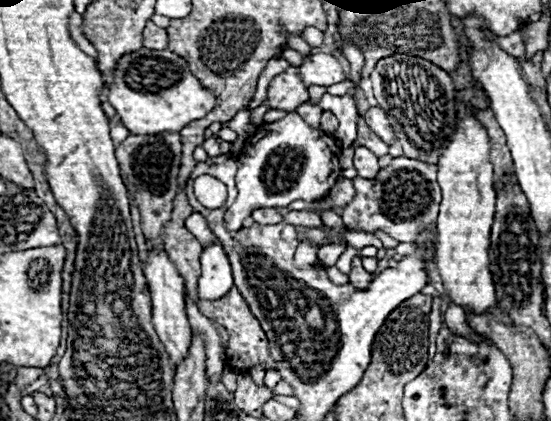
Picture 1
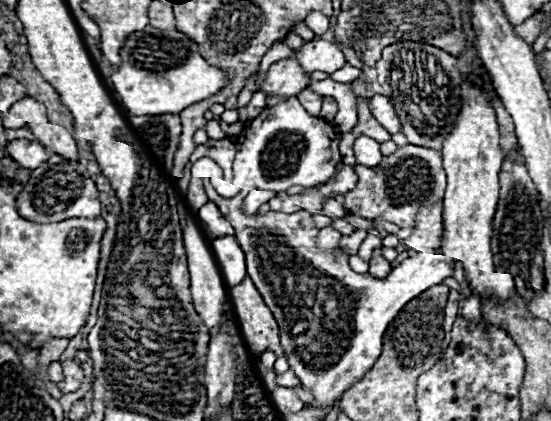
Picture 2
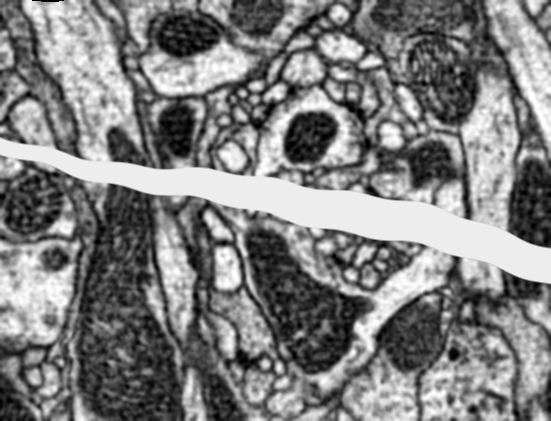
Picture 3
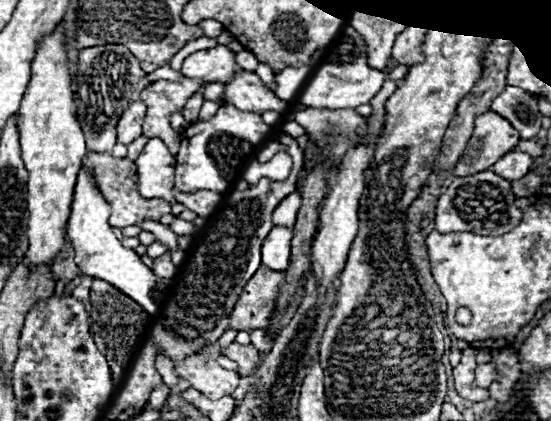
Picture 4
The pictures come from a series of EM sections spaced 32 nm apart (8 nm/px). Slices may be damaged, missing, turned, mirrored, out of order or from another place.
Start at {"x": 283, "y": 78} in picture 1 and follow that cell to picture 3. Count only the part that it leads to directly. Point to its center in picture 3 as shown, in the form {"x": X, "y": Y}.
{"x": 306, "y": 68}

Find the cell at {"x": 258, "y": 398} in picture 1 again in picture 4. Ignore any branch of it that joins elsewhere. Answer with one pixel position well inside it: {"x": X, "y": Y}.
{"x": 246, "y": 357}

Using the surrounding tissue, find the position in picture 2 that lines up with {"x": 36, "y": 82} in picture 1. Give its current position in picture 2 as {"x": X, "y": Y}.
{"x": 61, "y": 45}

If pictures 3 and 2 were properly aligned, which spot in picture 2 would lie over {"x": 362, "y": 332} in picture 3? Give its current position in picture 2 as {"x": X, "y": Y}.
{"x": 365, "y": 328}

